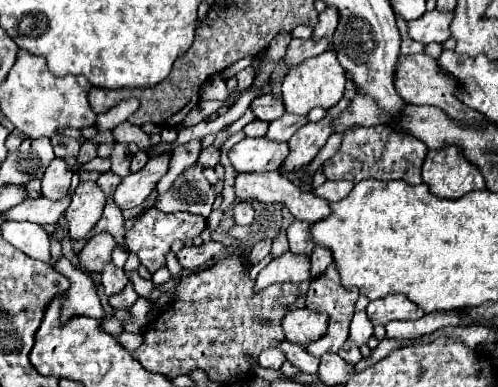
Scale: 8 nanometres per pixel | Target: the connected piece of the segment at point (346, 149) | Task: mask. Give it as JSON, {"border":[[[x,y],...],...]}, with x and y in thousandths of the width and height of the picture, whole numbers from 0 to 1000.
{"border":[[[741,328],[701,339],[681,380],[681,390],[649,421],[649,447],[657,463],[693,463],[705,473],[721,473],[729,463],[809,463],[825,478],[845,473],[845,426],[853,416],[857,385],[833,354],[793,344],[777,328]]]}

